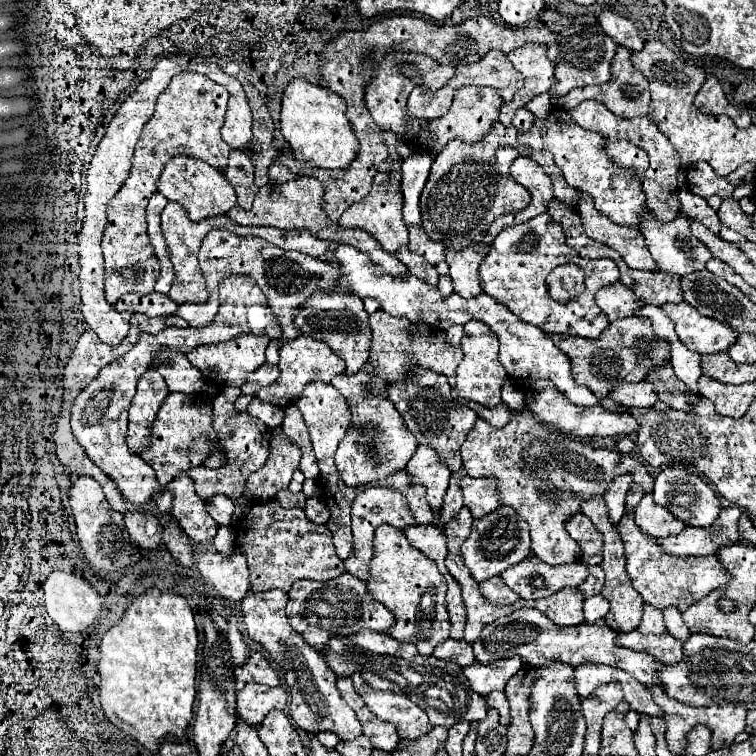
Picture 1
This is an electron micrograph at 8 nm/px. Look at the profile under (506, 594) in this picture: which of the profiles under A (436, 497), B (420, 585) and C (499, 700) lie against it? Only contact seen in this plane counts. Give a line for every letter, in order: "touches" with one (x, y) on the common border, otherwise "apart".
A: apart
B: apart
C: apart

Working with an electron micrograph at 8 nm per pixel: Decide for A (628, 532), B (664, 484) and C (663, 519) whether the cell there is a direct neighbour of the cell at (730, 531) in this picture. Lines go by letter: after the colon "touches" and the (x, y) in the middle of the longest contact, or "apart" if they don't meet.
A: touches (680, 556)
B: touches (707, 526)
C: touches (671, 534)

